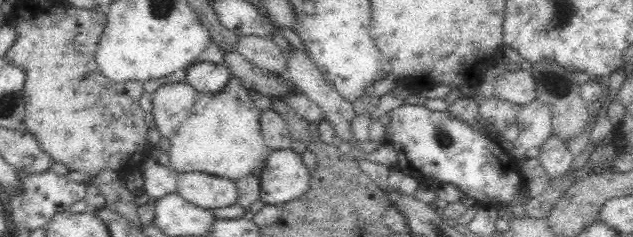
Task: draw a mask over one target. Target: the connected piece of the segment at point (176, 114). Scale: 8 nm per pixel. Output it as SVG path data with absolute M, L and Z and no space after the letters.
M186 81L164 83L152 96L155 126L169 140L184 123L196 100L198 91Z

